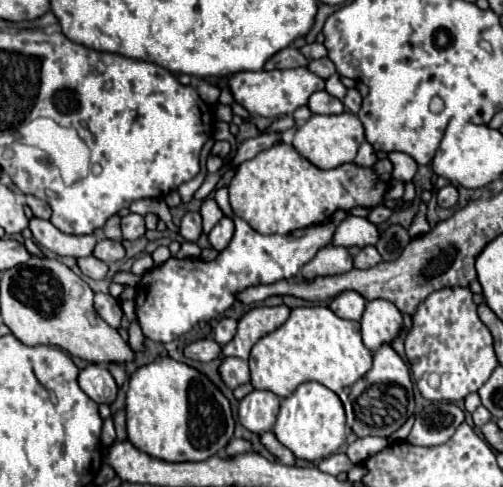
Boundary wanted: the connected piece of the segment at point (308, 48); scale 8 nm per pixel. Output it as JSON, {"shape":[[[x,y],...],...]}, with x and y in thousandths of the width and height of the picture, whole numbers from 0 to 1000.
{"shape":[[[616,88],[616,92],[604,92],[596,97],[596,109],[608,117],[608,121],[636,121],[648,113],[648,97],[640,88]]]}

